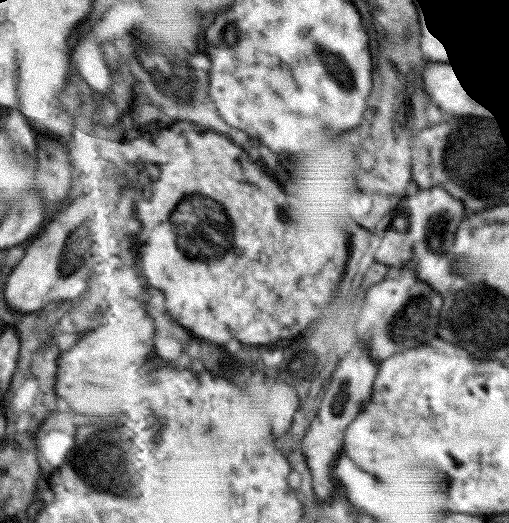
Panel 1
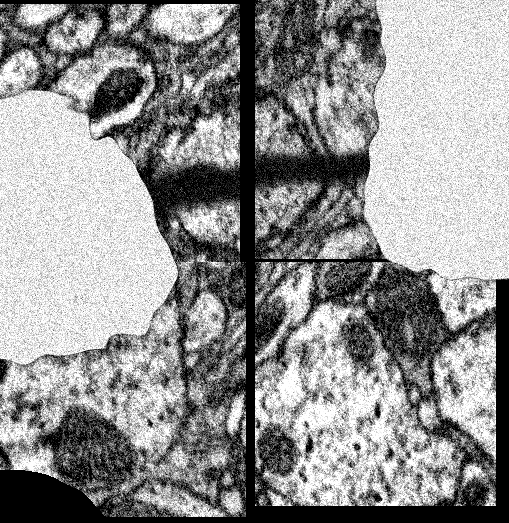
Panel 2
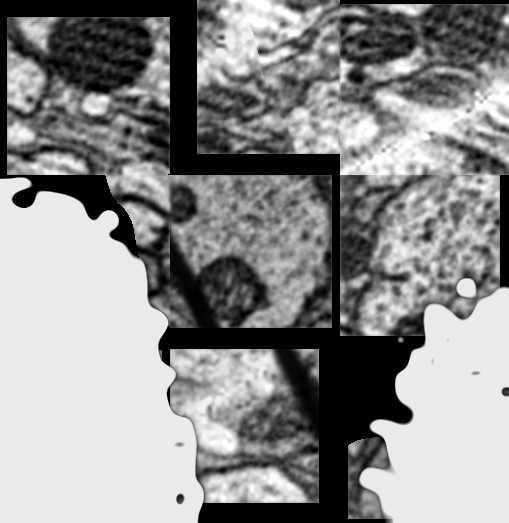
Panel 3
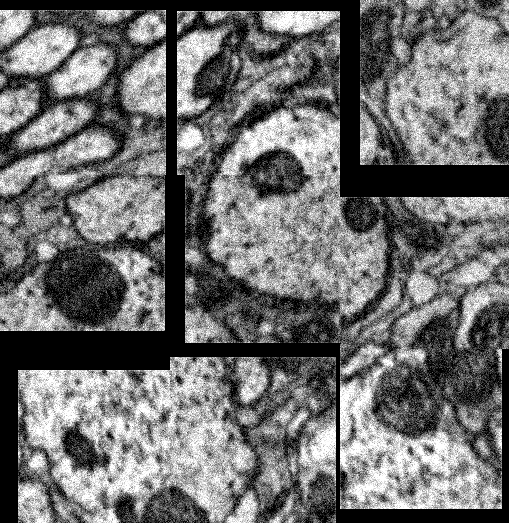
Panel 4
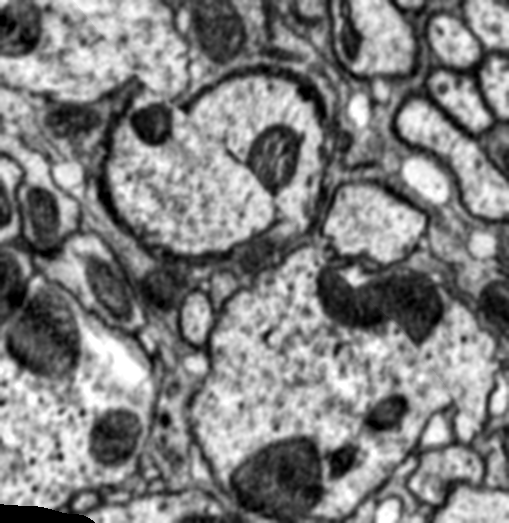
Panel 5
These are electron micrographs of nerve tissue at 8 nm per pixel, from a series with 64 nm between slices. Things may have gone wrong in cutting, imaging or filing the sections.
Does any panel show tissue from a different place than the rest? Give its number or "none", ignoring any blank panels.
none

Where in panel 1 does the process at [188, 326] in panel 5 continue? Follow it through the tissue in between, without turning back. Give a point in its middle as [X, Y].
[282, 402]

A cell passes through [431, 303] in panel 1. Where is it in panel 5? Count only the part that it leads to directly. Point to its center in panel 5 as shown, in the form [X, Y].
[48, 213]

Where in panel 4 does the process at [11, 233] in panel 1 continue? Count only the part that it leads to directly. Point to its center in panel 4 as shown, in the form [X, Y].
[152, 28]

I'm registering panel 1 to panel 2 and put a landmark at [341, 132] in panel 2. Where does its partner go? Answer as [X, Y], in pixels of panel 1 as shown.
[250, 111]

